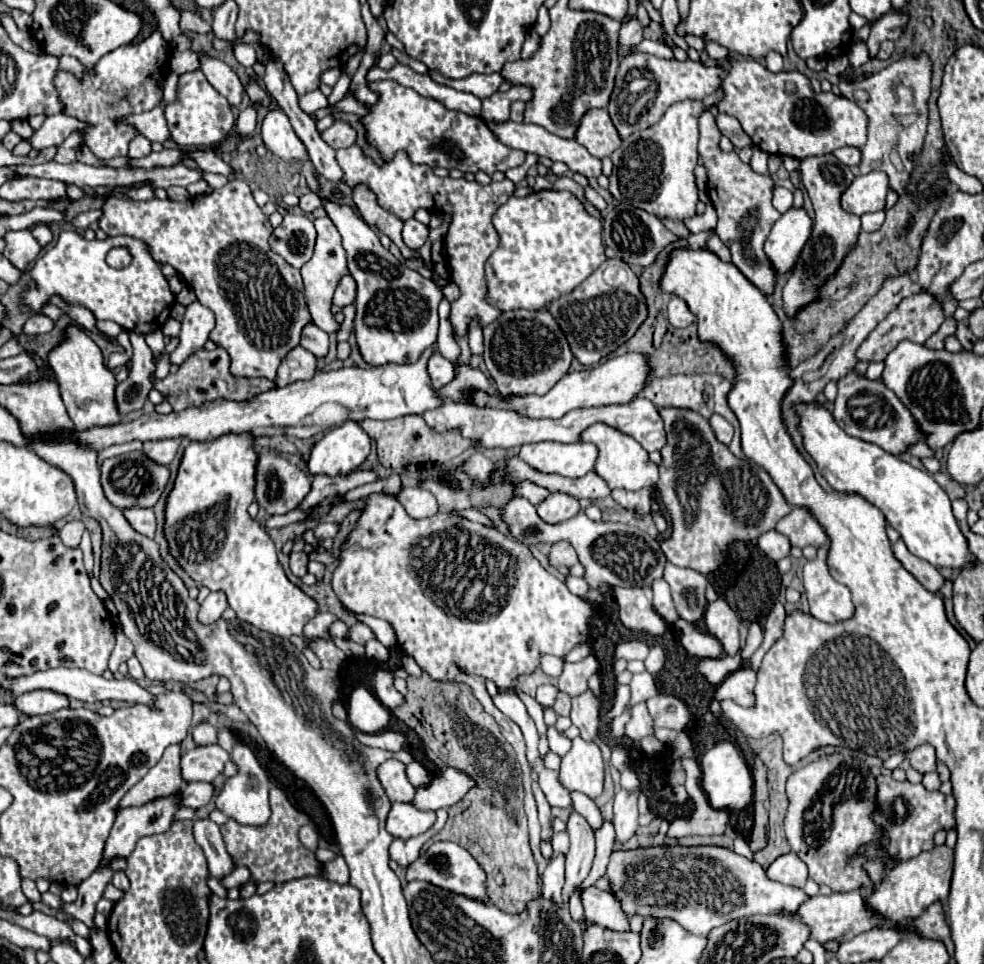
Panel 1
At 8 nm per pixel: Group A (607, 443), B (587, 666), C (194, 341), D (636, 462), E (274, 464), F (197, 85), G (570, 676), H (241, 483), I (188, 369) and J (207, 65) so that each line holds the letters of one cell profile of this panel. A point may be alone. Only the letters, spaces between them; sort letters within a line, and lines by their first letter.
A D
B G
C
E
F
H
I
J

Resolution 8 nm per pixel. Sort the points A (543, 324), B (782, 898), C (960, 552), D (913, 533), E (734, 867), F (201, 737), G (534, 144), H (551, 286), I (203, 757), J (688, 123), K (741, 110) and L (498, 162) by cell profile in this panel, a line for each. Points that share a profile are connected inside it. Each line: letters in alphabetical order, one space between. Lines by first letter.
A
B E
C D
F
G
H
I
J
K
L

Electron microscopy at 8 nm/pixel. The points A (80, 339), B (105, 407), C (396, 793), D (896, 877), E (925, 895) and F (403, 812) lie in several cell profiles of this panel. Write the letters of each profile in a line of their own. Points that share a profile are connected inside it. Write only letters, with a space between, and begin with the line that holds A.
A B
C
D E
F

